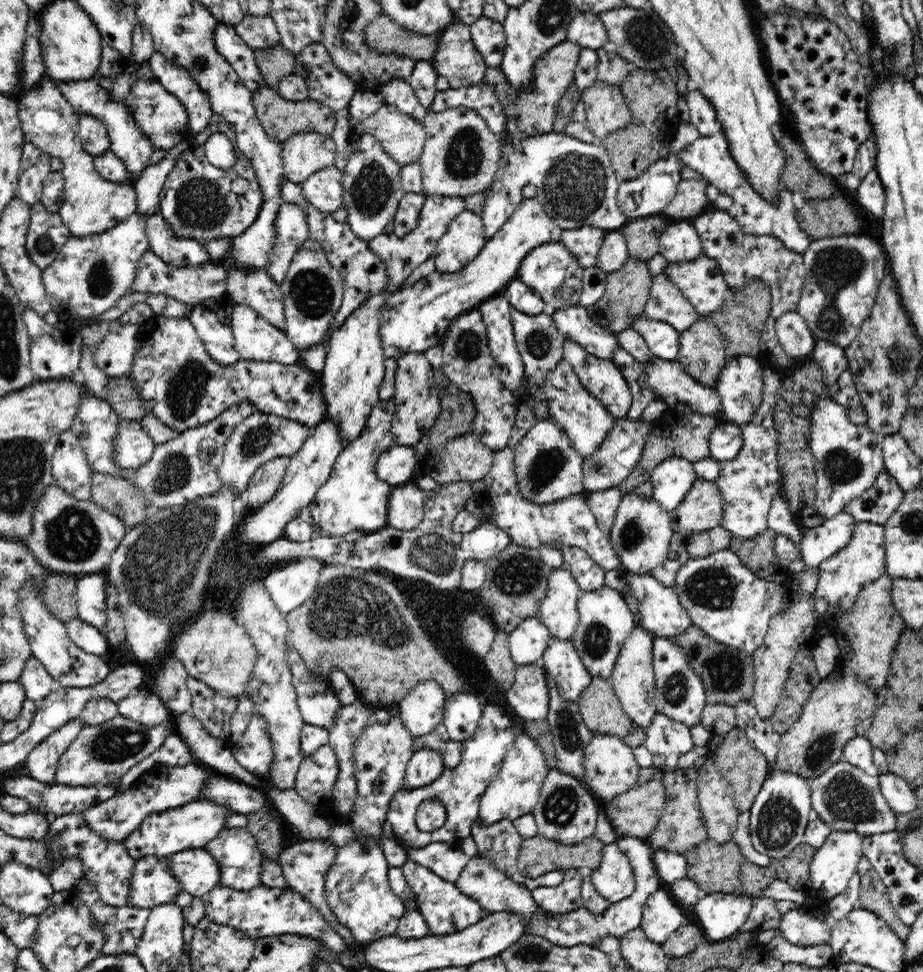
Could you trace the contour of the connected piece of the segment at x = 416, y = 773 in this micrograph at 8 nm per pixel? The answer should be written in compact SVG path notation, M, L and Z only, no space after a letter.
M416 748L406 767L403 788L420 788L444 772L443 756L437 750Z

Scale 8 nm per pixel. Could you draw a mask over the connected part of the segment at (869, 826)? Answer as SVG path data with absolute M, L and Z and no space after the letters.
M844 760L835 762L824 774L809 780L811 817L804 832L804 842L820 848L831 832L855 830L865 837L884 834L897 828L897 818L881 791L880 775L868 775L865 770Z

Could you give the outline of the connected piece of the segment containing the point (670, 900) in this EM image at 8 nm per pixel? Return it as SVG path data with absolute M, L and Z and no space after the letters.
M658 889L648 897L643 908L641 927L651 941L662 943L673 937L678 927L686 924L686 916L671 893Z

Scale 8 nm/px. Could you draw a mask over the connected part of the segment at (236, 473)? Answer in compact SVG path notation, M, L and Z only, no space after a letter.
M254 412L247 416L236 430L227 438L223 450L223 461L218 467L218 476L225 484L231 484L240 493L247 490L250 476L258 466L278 457L291 457L300 450L304 441L310 436L312 428L275 414Z

